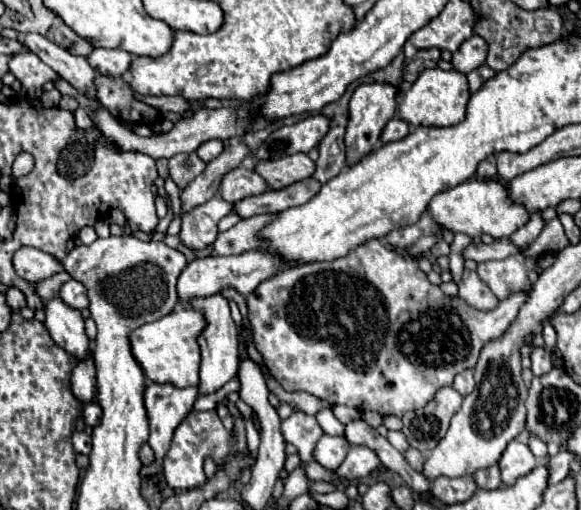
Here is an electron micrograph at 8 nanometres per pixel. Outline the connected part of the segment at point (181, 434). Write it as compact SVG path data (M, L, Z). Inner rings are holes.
M193 411L189 413L183 423L175 429L171 449L163 457L163 473L169 483L169 487L187 491L187 489L201 489L207 483L207 477L203 473L203 461L211 457L217 467L221 467L221 461L229 457L229 453L241 453L241 449L247 449L245 441L245 423L241 417L235 419L235 439L229 439L229 431L223 427L217 411Z

